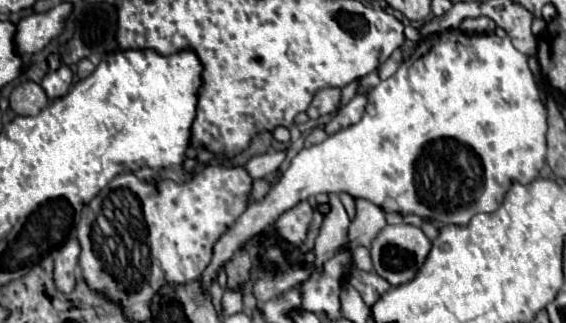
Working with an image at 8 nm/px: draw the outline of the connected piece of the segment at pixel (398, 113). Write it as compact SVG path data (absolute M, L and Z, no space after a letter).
M461 29L435 33L419 43L415 53L399 65L395 75L369 91L367 109L359 123L329 135L319 145L301 149L271 191L261 201L247 205L237 223L215 243L213 261L203 273L203 285L211 285L219 267L223 267L247 239L271 227L279 215L299 201L311 201L319 193L349 193L355 199L361 197L379 205L385 213L413 213L443 225L463 225L475 213L495 211L515 179L523 185L537 179L545 165L545 133L547 109L539 97L527 57L513 47L509 37L501 39L495 33L477 35Z

